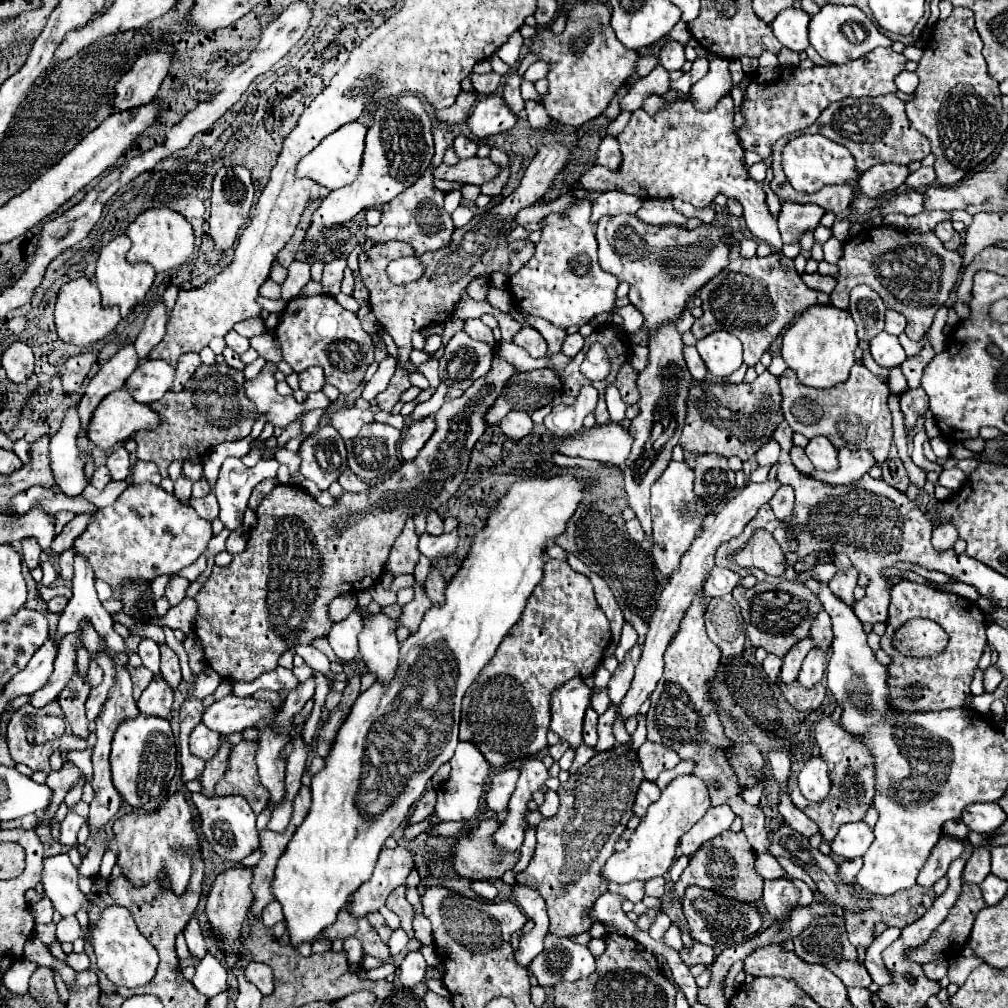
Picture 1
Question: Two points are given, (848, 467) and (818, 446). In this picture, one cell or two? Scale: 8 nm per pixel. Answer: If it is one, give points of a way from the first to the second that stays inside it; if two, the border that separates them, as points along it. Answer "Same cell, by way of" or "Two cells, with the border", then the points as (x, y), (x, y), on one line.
Two cells, with the border (816, 470), (826, 472), (833, 472), (838, 470), (838, 450)

